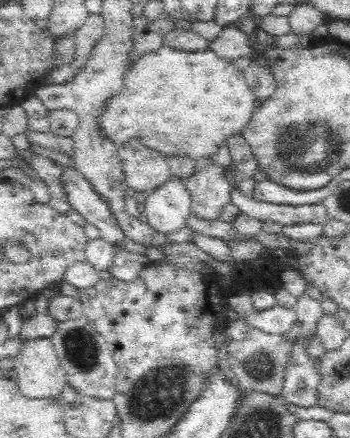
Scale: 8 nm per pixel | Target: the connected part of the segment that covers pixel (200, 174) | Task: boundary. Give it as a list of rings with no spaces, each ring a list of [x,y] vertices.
[[[210,156],[195,160],[194,172],[185,178],[191,195],[191,212],[202,218],[219,218],[219,211],[231,202],[233,187],[228,182],[228,168],[216,164]]]

